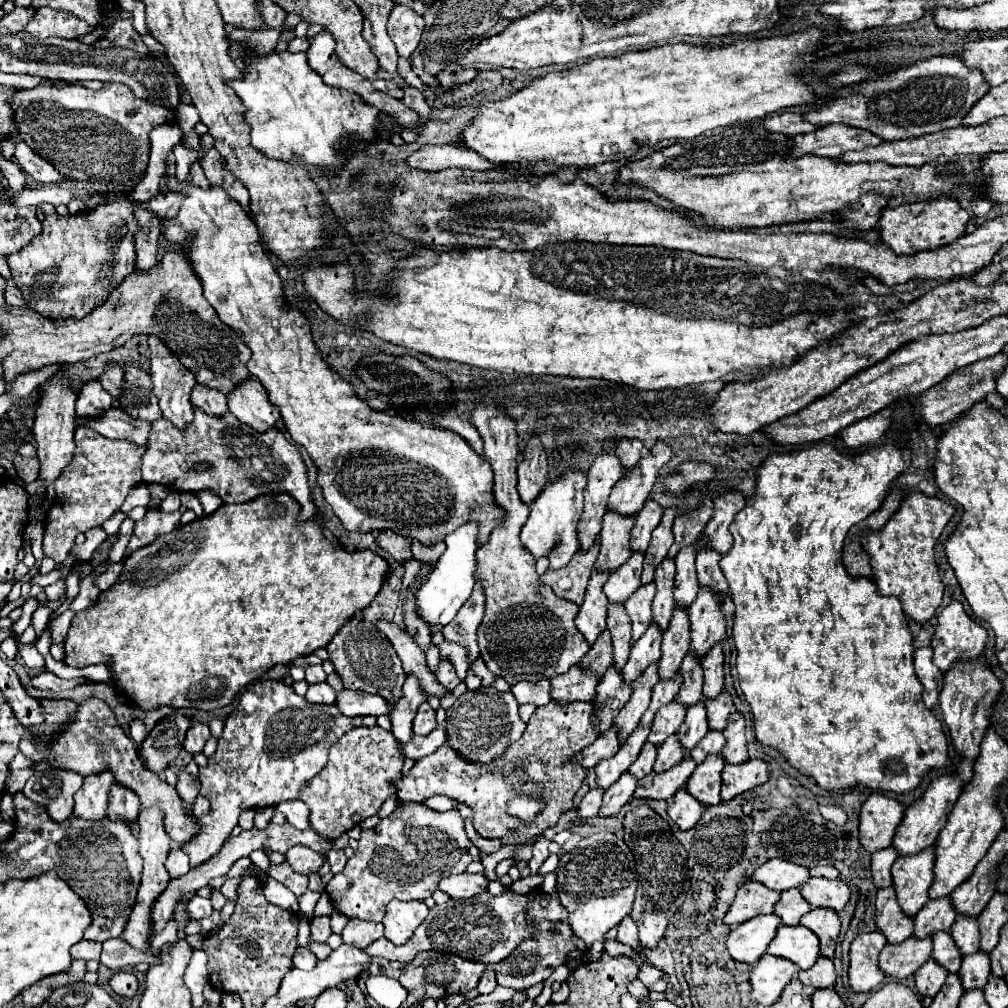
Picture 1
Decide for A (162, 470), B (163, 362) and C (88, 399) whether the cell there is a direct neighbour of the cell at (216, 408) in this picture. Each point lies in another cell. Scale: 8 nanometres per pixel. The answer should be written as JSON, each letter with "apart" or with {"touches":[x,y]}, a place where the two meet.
{"A":{"touches":[208,412]},"B":{"touches":[190,395]},"C":"apart"}

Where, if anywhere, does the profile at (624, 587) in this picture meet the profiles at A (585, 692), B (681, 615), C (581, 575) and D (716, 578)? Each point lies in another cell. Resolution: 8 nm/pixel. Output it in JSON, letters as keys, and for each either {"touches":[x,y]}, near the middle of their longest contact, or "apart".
{"A":"apart","B":"apart","C":"apart","D":"apart"}

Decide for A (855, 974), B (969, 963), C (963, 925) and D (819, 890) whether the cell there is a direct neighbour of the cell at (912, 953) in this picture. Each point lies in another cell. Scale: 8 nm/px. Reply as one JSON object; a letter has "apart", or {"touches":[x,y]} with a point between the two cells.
{"A":{"touches":[878,960]},"B":"apart","C":"apart","D":"apart"}

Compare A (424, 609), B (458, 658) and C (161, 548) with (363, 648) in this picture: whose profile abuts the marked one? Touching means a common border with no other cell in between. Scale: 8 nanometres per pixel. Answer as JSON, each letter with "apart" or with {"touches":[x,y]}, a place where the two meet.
{"A":"apart","B":"apart","C":{"touches":[337,631]}}

